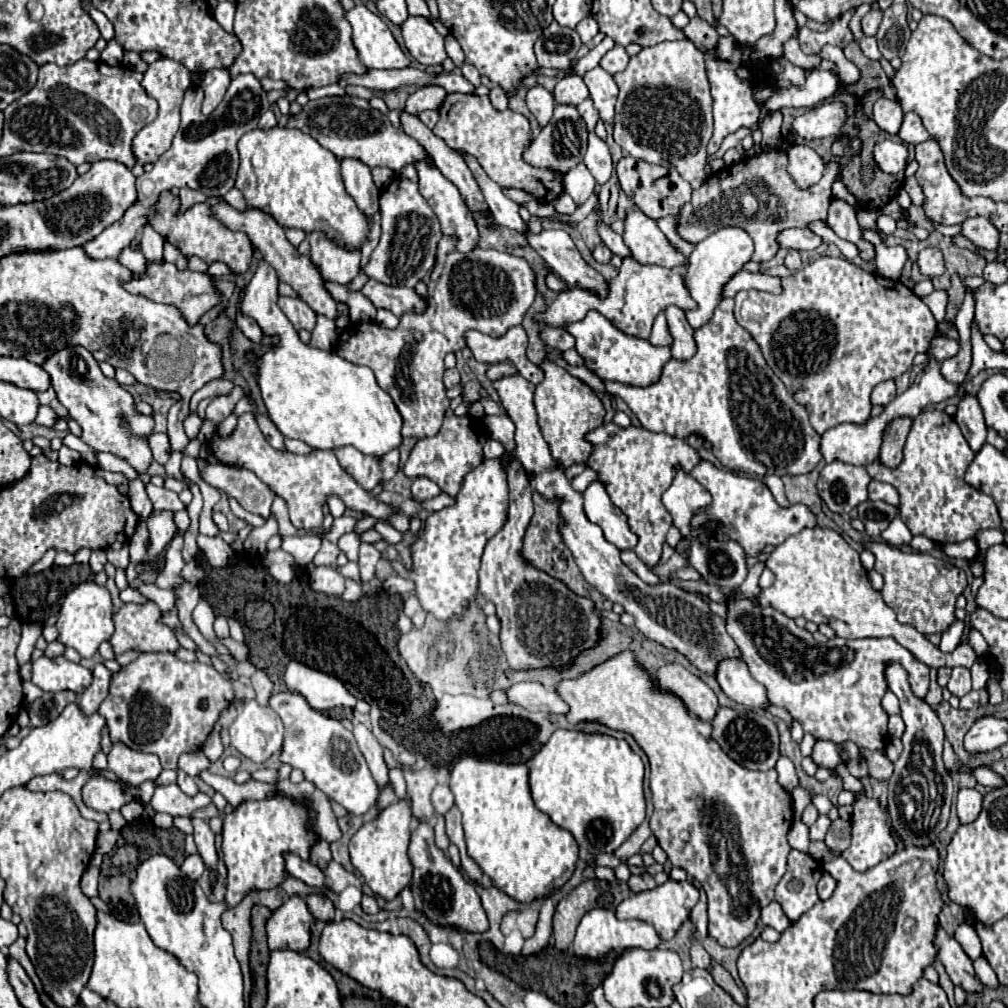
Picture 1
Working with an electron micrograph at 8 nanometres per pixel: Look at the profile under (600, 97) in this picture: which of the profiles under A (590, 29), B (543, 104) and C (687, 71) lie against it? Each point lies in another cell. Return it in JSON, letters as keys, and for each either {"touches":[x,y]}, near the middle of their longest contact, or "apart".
{"A":"apart","B":"apart","C":{"touches":[616,98]}}

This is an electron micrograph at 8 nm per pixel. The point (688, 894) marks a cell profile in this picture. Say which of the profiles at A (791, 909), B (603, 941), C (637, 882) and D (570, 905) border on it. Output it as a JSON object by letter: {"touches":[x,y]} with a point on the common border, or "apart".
{"A":"apart","B":{"touches":[642,921]},"C":{"touches":[644,891]},"D":{"touches":[621,901]}}

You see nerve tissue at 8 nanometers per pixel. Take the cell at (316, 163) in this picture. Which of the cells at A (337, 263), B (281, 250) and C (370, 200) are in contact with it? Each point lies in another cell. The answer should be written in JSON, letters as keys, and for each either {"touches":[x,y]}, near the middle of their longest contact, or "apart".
{"A":{"touches":[333,241]},"B":{"touches":[268,215]},"C":{"touches":[350,194]}}

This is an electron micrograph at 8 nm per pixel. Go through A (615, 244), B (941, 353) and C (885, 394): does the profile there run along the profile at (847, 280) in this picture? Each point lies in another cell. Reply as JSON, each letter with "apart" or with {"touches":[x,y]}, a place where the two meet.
{"A":"apart","B":{"touches":[928,340]},"C":{"touches":[876,385]}}

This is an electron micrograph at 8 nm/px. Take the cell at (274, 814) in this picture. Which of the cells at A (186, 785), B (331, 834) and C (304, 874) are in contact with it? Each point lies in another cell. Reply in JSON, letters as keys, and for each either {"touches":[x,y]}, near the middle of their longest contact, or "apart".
{"A":"apart","B":{"touches":[315,821]},"C":{"touches":[296,855]}}

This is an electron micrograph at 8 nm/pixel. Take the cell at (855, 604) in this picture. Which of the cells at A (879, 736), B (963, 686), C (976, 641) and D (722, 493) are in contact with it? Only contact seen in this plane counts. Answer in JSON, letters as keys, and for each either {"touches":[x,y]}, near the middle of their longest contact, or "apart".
{"A":{"touches":[891,638]},"B":{"touches":[961,665]},"C":{"touches":[973,649]},"D":{"touches":[794,534]}}

